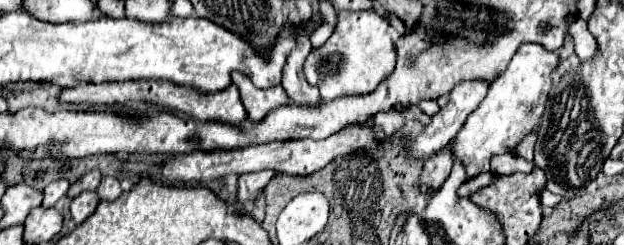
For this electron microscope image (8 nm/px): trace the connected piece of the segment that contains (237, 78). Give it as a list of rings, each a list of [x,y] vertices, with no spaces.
[[[233,71],[231,81],[239,87],[247,117],[255,123],[261,121],[265,117],[265,113],[269,113],[269,109],[275,109],[277,105],[291,103],[281,85],[273,85],[269,89],[257,89],[253,85],[253,81],[249,79],[249,75],[245,75],[241,71]]]

